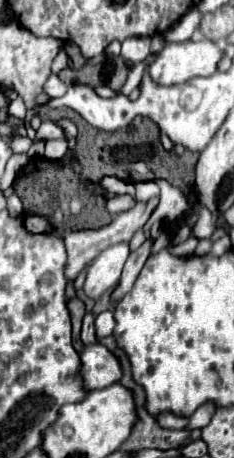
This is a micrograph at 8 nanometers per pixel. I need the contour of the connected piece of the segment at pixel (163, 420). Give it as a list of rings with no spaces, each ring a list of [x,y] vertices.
[[[164,413],[157,416],[159,425],[166,429],[183,429],[187,426],[189,418],[176,416],[172,413]]]

